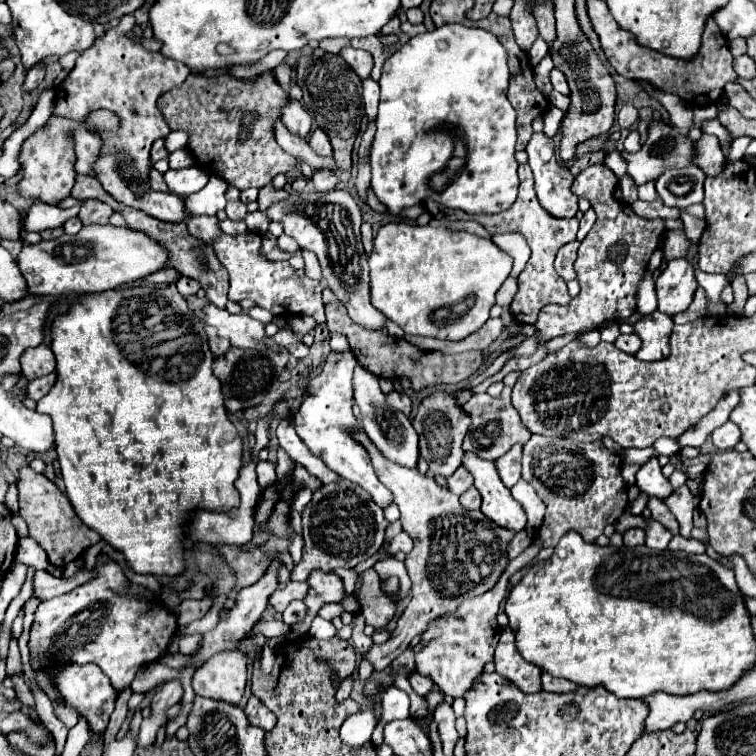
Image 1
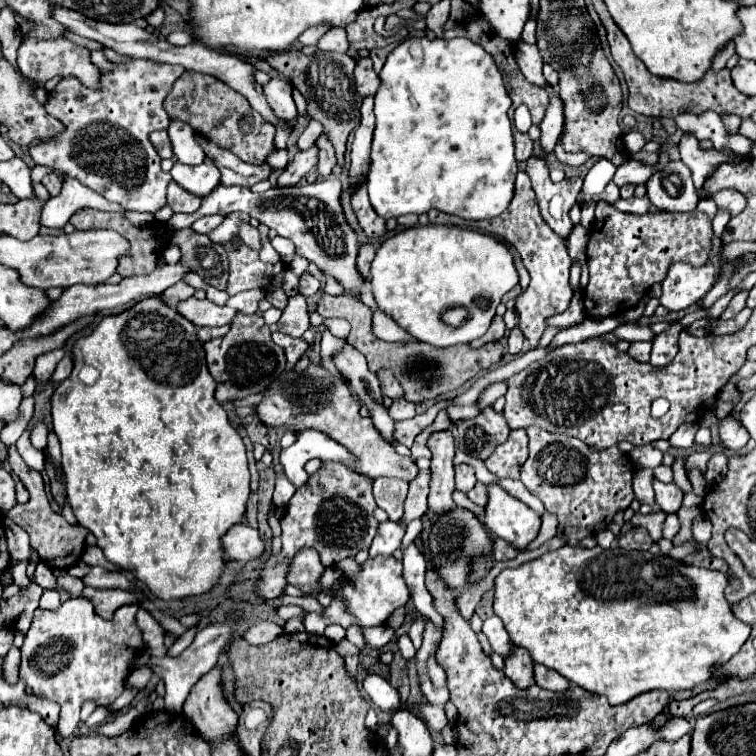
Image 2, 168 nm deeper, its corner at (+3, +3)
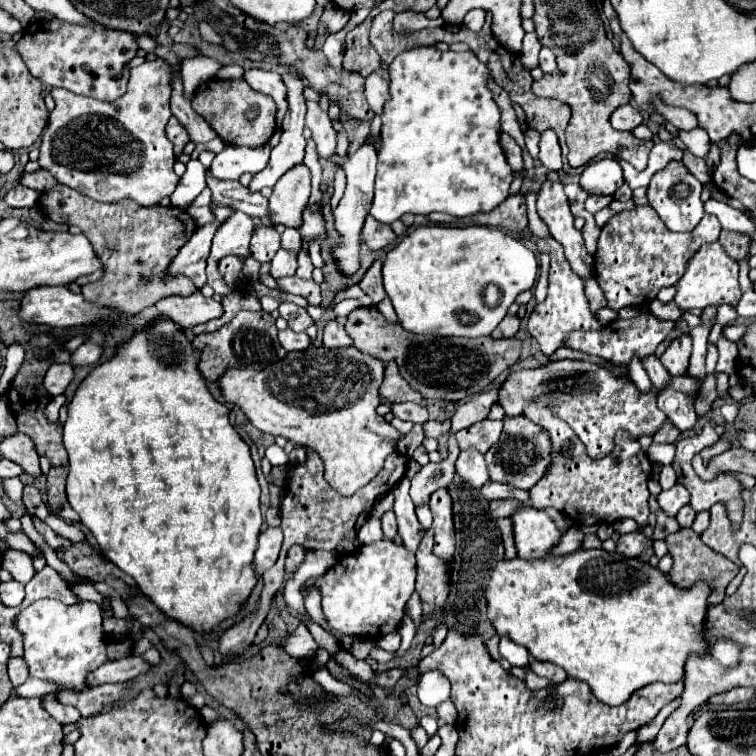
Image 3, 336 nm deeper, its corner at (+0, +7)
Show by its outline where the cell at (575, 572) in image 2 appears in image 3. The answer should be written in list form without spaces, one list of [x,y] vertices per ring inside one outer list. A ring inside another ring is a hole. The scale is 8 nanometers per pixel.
[[[578,549],[570,555],[550,555],[546,559],[504,559],[498,561],[486,589],[488,619],[500,637],[510,637],[524,645],[538,661],[550,661],[566,669],[568,677],[590,685],[592,693],[606,705],[620,705],[628,697],[654,681],[676,683],[684,679],[684,661],[690,653],[704,653],[702,641],[706,597],[710,587],[698,583],[690,589],[678,589],[664,573],[638,559],[604,549]]]

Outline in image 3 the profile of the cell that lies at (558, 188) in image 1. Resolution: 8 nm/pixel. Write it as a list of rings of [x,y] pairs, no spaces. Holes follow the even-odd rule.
[[[546,181],[538,193],[538,215],[548,225],[550,235],[564,247],[564,255],[580,279],[594,277],[594,259],[588,255],[582,231],[574,229],[574,215],[570,213],[568,199],[562,183]]]

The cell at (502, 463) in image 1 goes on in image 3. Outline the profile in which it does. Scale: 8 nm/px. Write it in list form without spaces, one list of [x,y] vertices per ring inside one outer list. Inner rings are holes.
[[[506,415],[502,421],[504,421],[502,435],[498,443],[490,447],[490,451],[486,453],[490,479],[528,491],[550,469],[550,437],[546,435],[546,431],[542,431],[542,427],[538,427],[524,415],[518,415],[518,417]]]

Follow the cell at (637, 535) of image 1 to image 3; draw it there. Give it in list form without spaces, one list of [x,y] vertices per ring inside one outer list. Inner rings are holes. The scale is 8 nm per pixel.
[[[634,531],[634,533],[622,535],[616,545],[618,545],[618,553],[622,553],[626,557],[640,557],[652,545],[652,541],[646,539],[644,533]]]

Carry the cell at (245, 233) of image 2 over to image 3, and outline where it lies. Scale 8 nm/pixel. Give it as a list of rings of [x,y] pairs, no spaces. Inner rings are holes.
[[[260,225],[258,229],[254,229],[252,243],[250,243],[250,253],[256,261],[270,263],[278,249],[280,249],[280,233],[274,227]]]

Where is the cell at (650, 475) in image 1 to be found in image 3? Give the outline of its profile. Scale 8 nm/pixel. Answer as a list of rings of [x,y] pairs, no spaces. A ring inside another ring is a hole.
[[[676,483],[672,489],[662,491],[662,493],[658,495],[658,505],[660,505],[660,509],[662,509],[666,515],[670,515],[670,517],[676,517],[678,511],[680,511],[686,503],[688,503],[688,491],[686,491],[686,487],[680,485],[680,483]]]

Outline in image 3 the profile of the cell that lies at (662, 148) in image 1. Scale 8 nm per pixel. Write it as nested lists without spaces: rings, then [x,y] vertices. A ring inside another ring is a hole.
[[[602,159],[592,163],[580,175],[580,187],[588,195],[614,195],[614,191],[624,183],[622,167],[618,161]]]

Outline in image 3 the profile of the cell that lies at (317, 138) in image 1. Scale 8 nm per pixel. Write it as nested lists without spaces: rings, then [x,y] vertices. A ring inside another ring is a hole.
[[[296,165],[274,185],[274,193],[268,199],[270,225],[284,225],[298,229],[302,223],[302,211],[310,197],[310,171],[308,167]]]

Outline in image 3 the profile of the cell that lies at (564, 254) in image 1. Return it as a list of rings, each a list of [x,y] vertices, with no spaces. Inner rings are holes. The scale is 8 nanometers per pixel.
[[[586,279],[586,281],[584,281],[584,289],[586,289],[586,297],[588,297],[588,301],[590,301],[590,309],[592,309],[594,313],[606,307],[604,293],[602,293],[600,285],[596,283],[596,279]]]

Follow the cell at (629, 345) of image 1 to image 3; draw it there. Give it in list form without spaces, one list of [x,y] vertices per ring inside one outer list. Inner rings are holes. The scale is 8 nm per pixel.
[[[650,355],[650,357],[646,357],[646,359],[642,361],[642,365],[644,365],[644,369],[648,371],[648,375],[650,375],[650,379],[652,379],[652,385],[654,385],[658,391],[662,391],[662,389],[666,389],[666,387],[670,385],[672,375],[662,367],[660,359],[656,359],[654,355]]]

